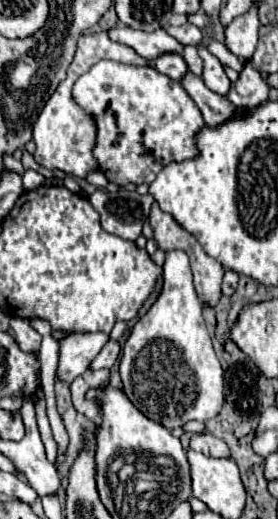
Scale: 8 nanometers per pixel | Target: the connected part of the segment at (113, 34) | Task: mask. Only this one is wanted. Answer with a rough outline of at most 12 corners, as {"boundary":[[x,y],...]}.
{"boundary":[[108,28],[112,42],[130,46],[142,58],[162,52],[182,54],[182,44],[162,28],[140,32]]}

